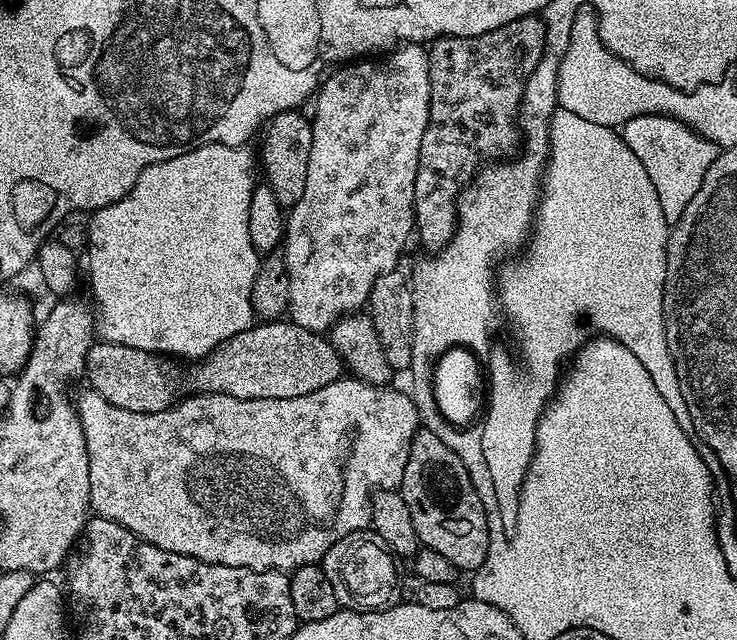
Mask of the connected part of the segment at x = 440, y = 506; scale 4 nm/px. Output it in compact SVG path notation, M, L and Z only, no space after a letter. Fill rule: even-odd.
M417 431L398 491L406 506L410 506L416 538L423 547L438 550L438 554L450 558L458 570L485 567L490 545L489 513L478 498L478 490L474 490L474 482L470 482L462 458L458 458L458 454L438 435Z

